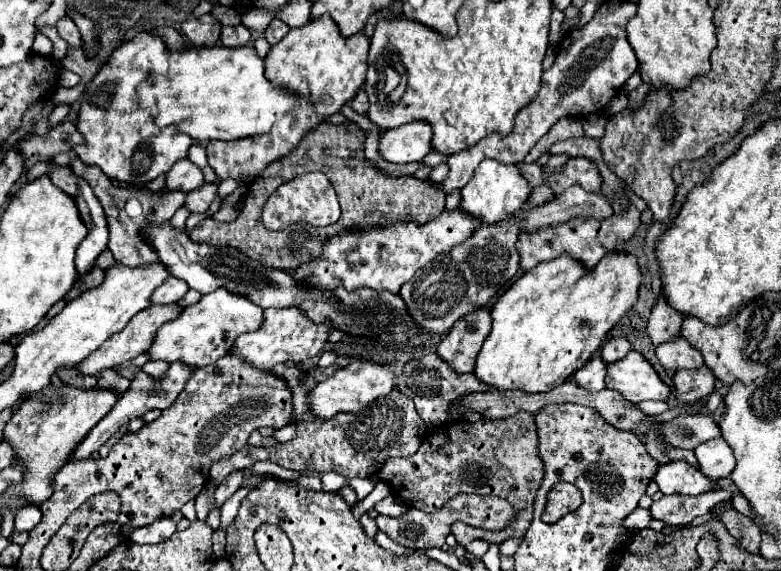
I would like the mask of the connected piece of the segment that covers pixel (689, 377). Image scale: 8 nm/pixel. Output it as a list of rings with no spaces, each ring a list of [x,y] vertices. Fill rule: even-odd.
[[[700,367],[700,371],[680,371],[674,375],[674,397],[686,405],[698,403],[714,391],[714,381],[716,377],[706,367]]]

